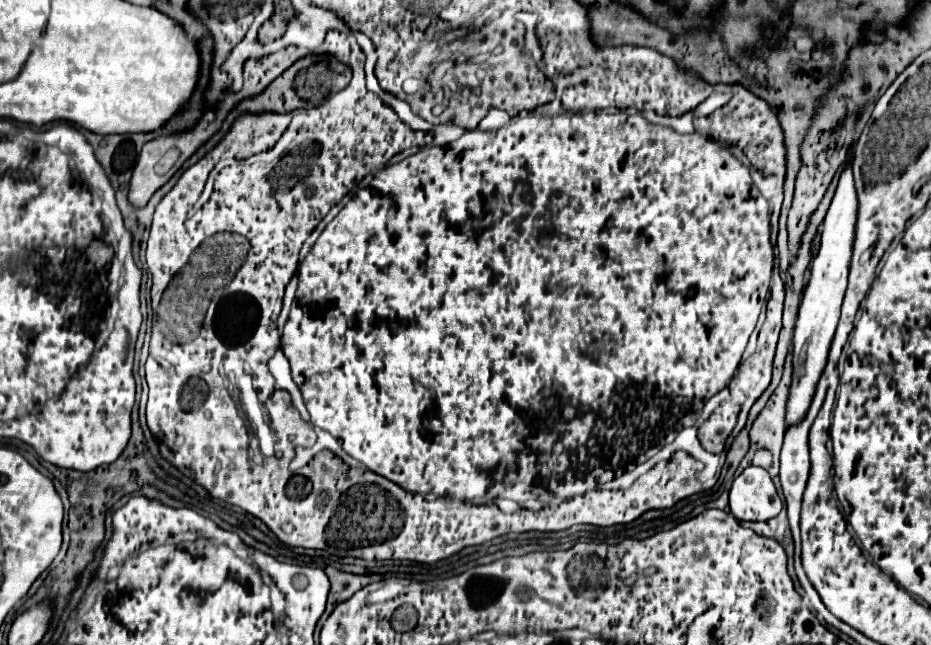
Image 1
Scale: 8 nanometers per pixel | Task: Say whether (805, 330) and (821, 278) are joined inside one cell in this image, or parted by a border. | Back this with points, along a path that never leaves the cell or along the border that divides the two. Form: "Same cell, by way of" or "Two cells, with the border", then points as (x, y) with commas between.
Same cell, by way of (817, 304)

